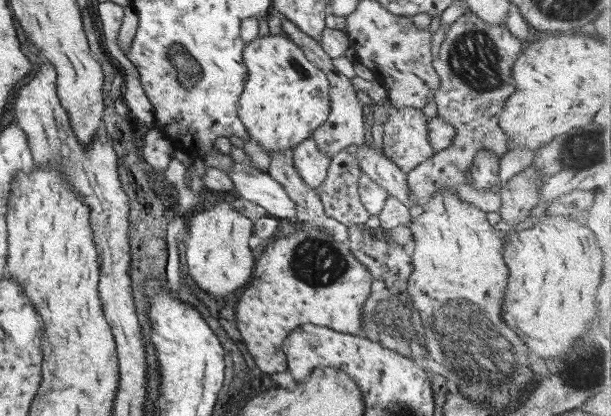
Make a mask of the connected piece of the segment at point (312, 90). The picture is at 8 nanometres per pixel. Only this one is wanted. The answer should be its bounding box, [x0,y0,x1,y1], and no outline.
[238,33,330,152]

